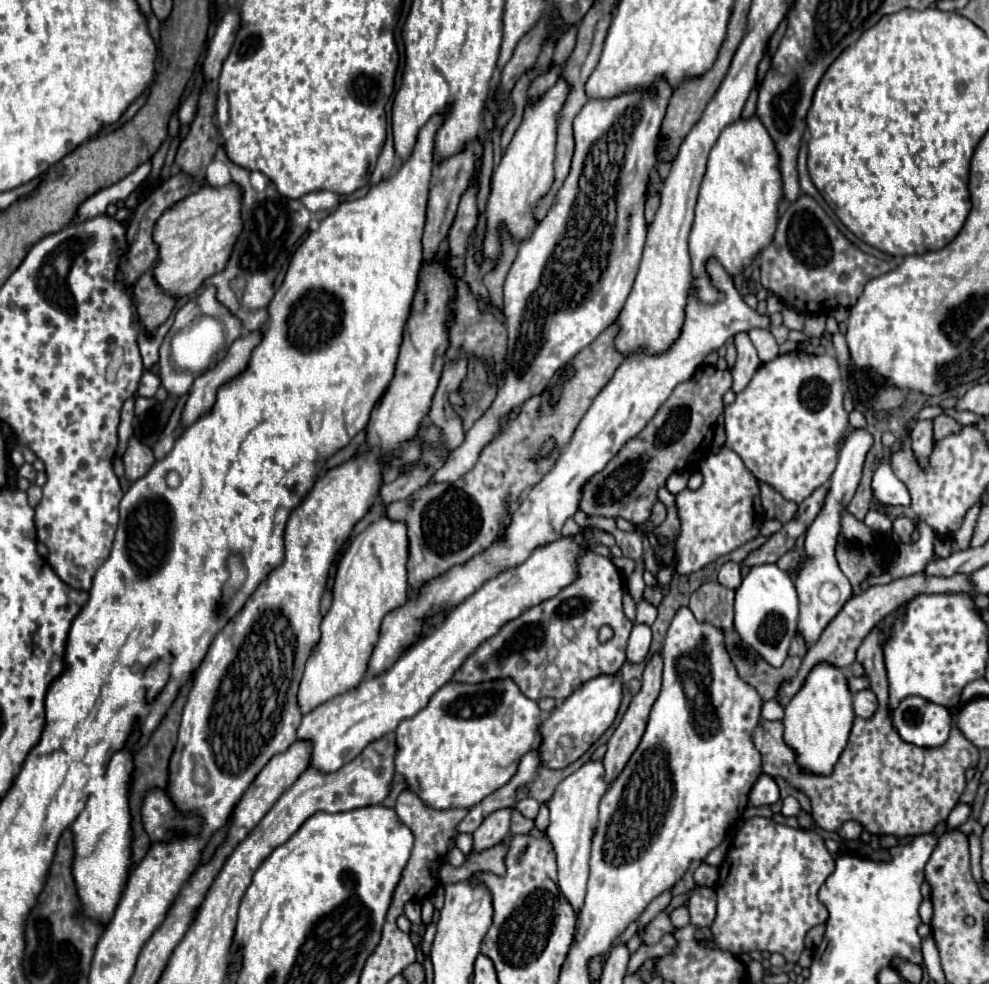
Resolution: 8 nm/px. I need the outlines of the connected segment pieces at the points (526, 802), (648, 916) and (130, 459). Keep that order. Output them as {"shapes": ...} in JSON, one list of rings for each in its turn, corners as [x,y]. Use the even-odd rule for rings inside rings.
{"shapes":[[[[524,798],[524,800],[518,800],[516,804],[514,804],[514,808],[520,812],[520,814],[524,814],[526,818],[536,818],[538,816],[538,808],[540,808],[540,804],[534,800],[534,798]]],[[[672,888],[666,890],[666,892],[662,892],[658,898],[654,898],[654,900],[648,904],[648,908],[644,910],[644,914],[640,916],[640,928],[644,928],[658,912],[662,912],[662,910],[670,904],[670,900],[672,900]]],[[[130,436],[128,440],[128,448],[122,456],[122,462],[124,462],[124,468],[126,468],[126,478],[130,482],[142,478],[152,466],[154,466],[154,456],[152,456],[152,450],[142,444],[136,436]]]]}

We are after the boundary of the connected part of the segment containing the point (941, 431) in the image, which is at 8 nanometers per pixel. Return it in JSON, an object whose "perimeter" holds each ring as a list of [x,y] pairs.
{"perimeter":[[[940,414],[934,418],[934,442],[940,442],[942,438],[950,436],[950,434],[958,434],[962,432],[962,424],[958,420],[954,420],[952,416]]]}

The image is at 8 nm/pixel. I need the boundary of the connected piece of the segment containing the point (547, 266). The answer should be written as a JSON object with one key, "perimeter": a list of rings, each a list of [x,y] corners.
{"perimeter":[[[660,80],[654,90],[630,92],[610,100],[588,100],[574,118],[576,150],[570,174],[562,182],[546,218],[518,248],[518,256],[504,282],[504,316],[508,328],[506,382],[498,390],[490,410],[466,432],[462,446],[448,456],[446,464],[432,476],[432,482],[454,482],[464,476],[476,464],[480,450],[496,436],[502,418],[522,406],[530,396],[540,394],[556,370],[568,364],[618,318],[642,258],[646,240],[644,192],[648,174],[656,164],[656,140],[670,96],[672,88]]]}

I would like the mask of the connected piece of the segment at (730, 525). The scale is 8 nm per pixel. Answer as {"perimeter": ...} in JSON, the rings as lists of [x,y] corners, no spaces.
{"perimeter":[[[722,448],[716,454],[706,456],[700,462],[700,474],[704,478],[698,490],[682,490],[676,494],[676,512],[680,518],[678,536],[670,542],[668,538],[658,538],[660,546],[674,546],[676,574],[692,574],[704,568],[706,564],[718,560],[720,556],[730,554],[738,546],[760,534],[764,522],[764,508],[760,504],[758,480],[746,470],[742,458],[730,448]]]}

